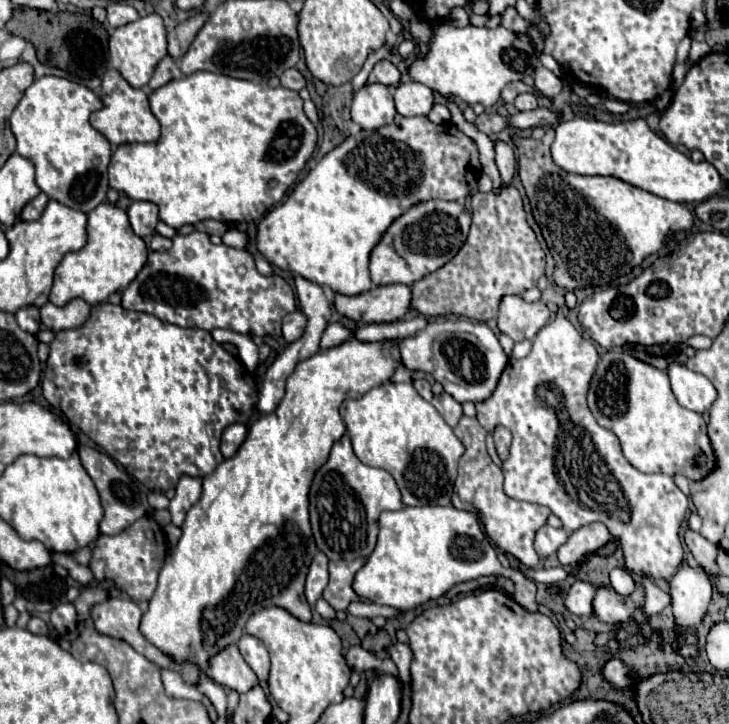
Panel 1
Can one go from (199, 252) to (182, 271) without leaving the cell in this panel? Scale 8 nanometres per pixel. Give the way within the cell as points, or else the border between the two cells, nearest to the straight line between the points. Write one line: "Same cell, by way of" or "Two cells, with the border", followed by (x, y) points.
Same cell, by way of (202, 258)

